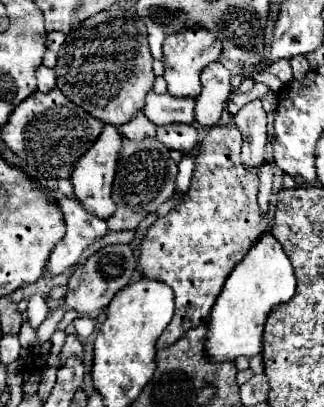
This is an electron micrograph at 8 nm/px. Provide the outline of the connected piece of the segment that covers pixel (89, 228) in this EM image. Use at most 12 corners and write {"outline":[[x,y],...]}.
{"outline":[[62,197],[66,235],[46,265],[58,275],[102,239],[106,221],[84,209],[76,197]]}

